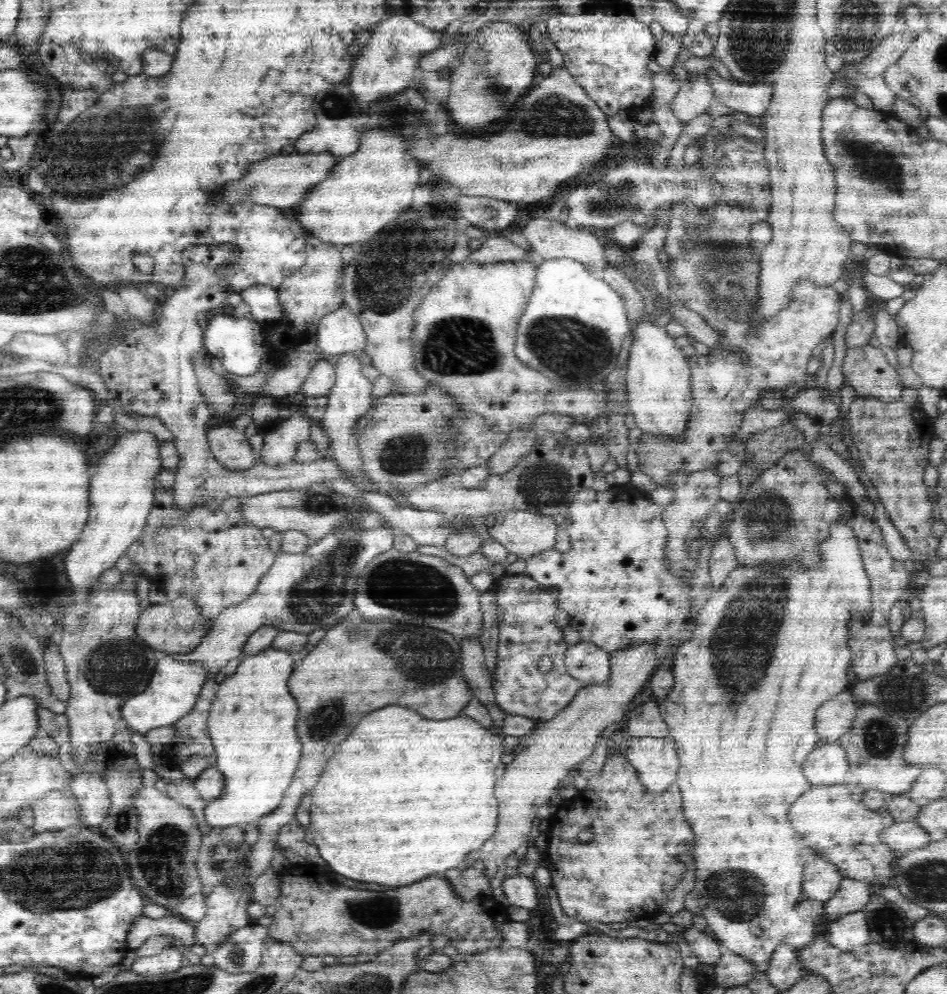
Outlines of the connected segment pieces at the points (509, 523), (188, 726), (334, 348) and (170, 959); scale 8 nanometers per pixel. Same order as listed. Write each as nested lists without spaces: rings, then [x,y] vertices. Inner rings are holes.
[[[506,511],[501,514],[495,526],[488,528],[486,532],[490,533],[490,538],[500,542],[509,553],[526,560],[540,552],[555,549],[559,527],[561,527],[560,520],[552,520],[550,516],[534,511]]]
[[[207,680],[200,690],[200,696],[191,712],[173,724],[175,735],[172,741],[162,746],[164,759],[170,765],[177,766],[178,760],[214,753],[214,745],[207,728],[208,716],[217,695],[219,684],[215,680]]]
[[[342,305],[333,311],[316,324],[316,333],[312,336],[316,340],[316,350],[328,359],[364,350],[368,337],[352,310]]]
[[[174,946],[166,948],[154,956],[143,956],[135,960],[131,969],[140,976],[160,976],[180,970],[185,963],[182,958],[183,948]]]

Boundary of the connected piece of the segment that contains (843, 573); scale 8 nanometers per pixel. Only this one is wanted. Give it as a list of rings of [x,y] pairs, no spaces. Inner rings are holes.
[[[842,519],[834,522],[830,526],[830,536],[824,542],[818,544],[818,550],[820,550],[822,562],[820,562],[820,566],[816,566],[812,570],[806,568],[806,566],[796,566],[796,564],[794,566],[770,566],[770,564],[762,564],[762,566],[737,565],[735,570],[732,570],[728,574],[728,578],[722,587],[719,589],[713,588],[708,601],[699,610],[696,618],[696,628],[694,628],[690,640],[684,642],[676,650],[677,654],[673,657],[671,663],[673,666],[671,672],[675,680],[673,690],[665,696],[662,702],[658,703],[658,711],[660,711],[660,715],[664,721],[668,723],[669,737],[673,741],[678,756],[680,756],[680,770],[678,770],[676,784],[682,790],[684,818],[690,820],[690,824],[694,828],[694,834],[696,834],[696,846],[694,846],[694,856],[696,856],[696,884],[698,884],[696,886],[696,894],[700,894],[702,898],[708,900],[708,902],[700,902],[699,900],[700,913],[707,919],[706,933],[718,940],[725,950],[748,957],[756,965],[756,973],[767,972],[771,956],[775,953],[775,948],[778,945],[788,943],[788,945],[792,945],[794,949],[798,950],[812,944],[816,937],[818,937],[814,932],[815,919],[811,918],[808,901],[803,897],[802,892],[804,864],[810,858],[816,858],[816,854],[806,846],[804,838],[792,830],[792,824],[790,824],[790,820],[788,820],[786,814],[788,814],[792,802],[810,788],[806,776],[802,774],[802,764],[804,764],[807,756],[820,743],[816,734],[816,727],[814,726],[816,708],[819,709],[828,698],[834,698],[836,694],[847,690],[848,670],[850,670],[853,660],[851,652],[848,650],[848,646],[846,646],[850,620],[852,620],[854,614],[861,616],[861,618],[866,618],[868,610],[872,608],[873,604],[873,595],[870,592],[871,583],[866,570],[864,570],[864,564],[862,564],[861,551],[858,547],[855,533],[852,531],[852,528],[849,528],[848,523],[843,522]],[[764,844],[770,844],[774,848],[764,850]]]

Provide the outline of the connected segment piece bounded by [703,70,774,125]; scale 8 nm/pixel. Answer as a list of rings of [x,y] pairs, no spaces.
[[[706,70],[703,74],[712,81],[715,103],[748,115],[752,122],[761,125],[774,94],[772,85],[728,81],[720,76],[718,70]]]

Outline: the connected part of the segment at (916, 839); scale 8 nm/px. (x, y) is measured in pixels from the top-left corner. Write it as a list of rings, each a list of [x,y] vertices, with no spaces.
[[[916,819],[895,822],[882,834],[882,841],[897,854],[903,855],[909,850],[926,846],[931,840],[928,831],[920,826]]]

